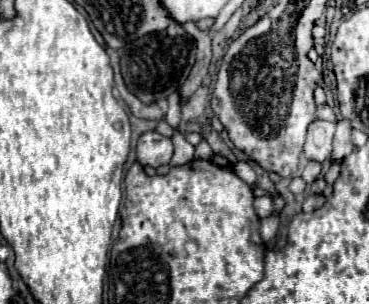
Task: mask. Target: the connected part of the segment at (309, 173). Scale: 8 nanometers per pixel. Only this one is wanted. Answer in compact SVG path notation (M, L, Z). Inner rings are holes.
M309 161L309 163L305 165L301 177L305 179L305 183L311 185L311 183L319 177L319 173L321 173L321 163L317 163L317 161Z

